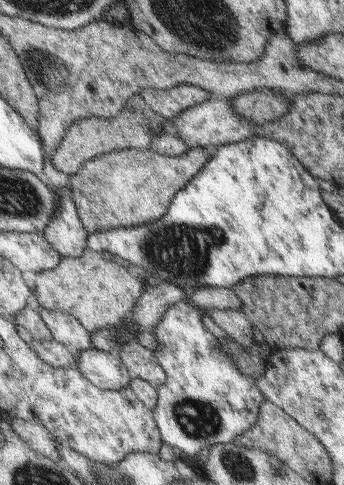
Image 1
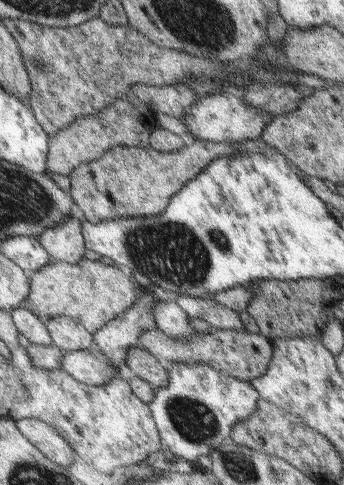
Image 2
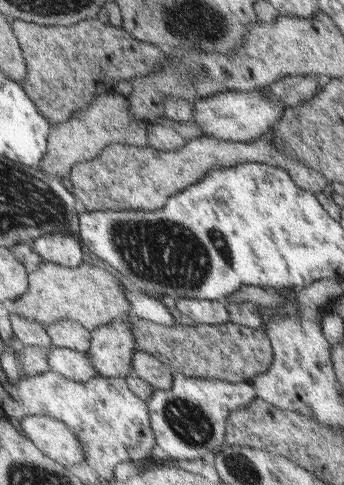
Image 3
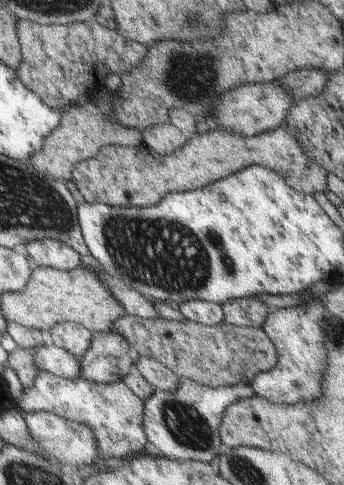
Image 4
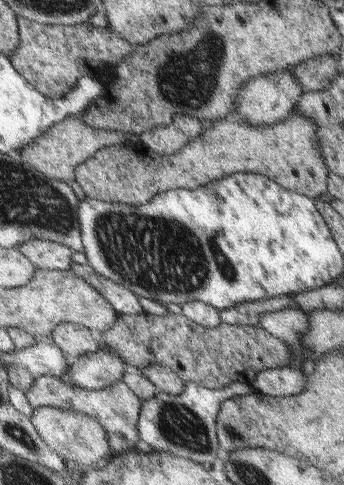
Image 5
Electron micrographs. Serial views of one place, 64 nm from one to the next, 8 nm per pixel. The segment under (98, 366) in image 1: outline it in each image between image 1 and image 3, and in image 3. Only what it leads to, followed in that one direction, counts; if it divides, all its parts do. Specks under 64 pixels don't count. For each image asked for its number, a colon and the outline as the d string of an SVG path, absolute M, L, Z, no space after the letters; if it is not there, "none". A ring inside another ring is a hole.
2: M95 346L83 352L69 352L69 354L61 352L59 370L67 372L81 384L95 384L95 386L107 384L117 376L117 370Z
3: M49 348L47 366L49 366L49 372L61 374L67 380L79 380L85 384L95 378L95 368L91 366L89 358L85 354L71 352L65 348Z

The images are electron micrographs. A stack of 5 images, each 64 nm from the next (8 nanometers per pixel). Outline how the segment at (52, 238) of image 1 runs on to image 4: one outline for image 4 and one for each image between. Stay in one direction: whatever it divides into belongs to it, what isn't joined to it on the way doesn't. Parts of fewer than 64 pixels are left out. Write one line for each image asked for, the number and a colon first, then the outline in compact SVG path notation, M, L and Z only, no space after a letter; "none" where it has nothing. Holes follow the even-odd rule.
2: M67 220L67 224L57 224L55 228L43 232L37 240L49 254L49 264L53 262L77 264L83 258L85 242L79 220Z
3: M47 234L31 242L31 248L37 252L43 264L59 264L65 268L75 268L81 262L83 250L77 238L71 234Z
4: M37 240L23 244L27 256L37 264L37 268L59 268L73 270L81 266L79 254L59 240Z

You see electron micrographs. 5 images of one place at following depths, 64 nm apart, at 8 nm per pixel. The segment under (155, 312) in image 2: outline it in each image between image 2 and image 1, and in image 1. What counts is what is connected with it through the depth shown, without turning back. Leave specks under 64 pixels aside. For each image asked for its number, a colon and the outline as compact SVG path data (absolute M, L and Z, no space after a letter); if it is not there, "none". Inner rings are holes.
1: M177 302L177 304L173 304L173 306L169 306L165 312L163 312L163 316L159 318L159 322L157 322L157 326L155 328L149 328L149 330L153 330L153 334L159 338L159 366L163 368L163 372L165 372L165 376L167 376L167 380L165 380L165 384L161 384L159 388L155 388L157 390L157 404L155 404L155 420L157 420L157 428L159 428L159 432L163 434L163 444L165 446L169 446L169 450L171 448L177 448L183 456L187 456L187 458L191 458L191 452L195 450L195 452L199 452L199 450L203 450L203 448L207 448L207 446L217 446L217 444L223 444L223 442L233 442L233 438L235 436L243 436L243 432L247 432L255 422L257 422L257 418L259 418L259 408L261 408L261 394L259 392L253 392L253 380L255 378L251 378L251 376L243 376L239 370L237 370L237 366L235 366L235 362L231 362L231 358L227 358L227 352L219 346L219 340L217 338L213 338L209 332L205 332L203 330L203 326L201 326L201 322L199 322L199 312L193 308L193 306L189 306L189 304L185 304L185 302Z

